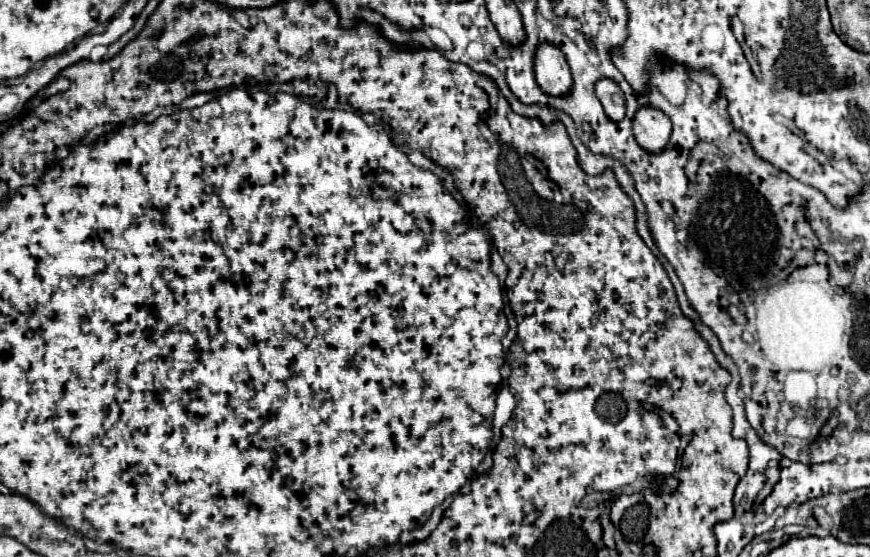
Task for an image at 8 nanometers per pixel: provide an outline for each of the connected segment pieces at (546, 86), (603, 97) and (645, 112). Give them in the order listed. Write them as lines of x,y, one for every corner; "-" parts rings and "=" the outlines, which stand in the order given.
541,43
535,57
535,77
547,95
567,95
573,87
571,71
565,61
565,55
551,43
=
599,79
595,83
595,93
605,109
605,115
611,121
621,121
625,117
625,97
621,95
621,89
611,79
=
641,107
633,117
635,141
649,153
661,153
671,137
669,117
653,107

